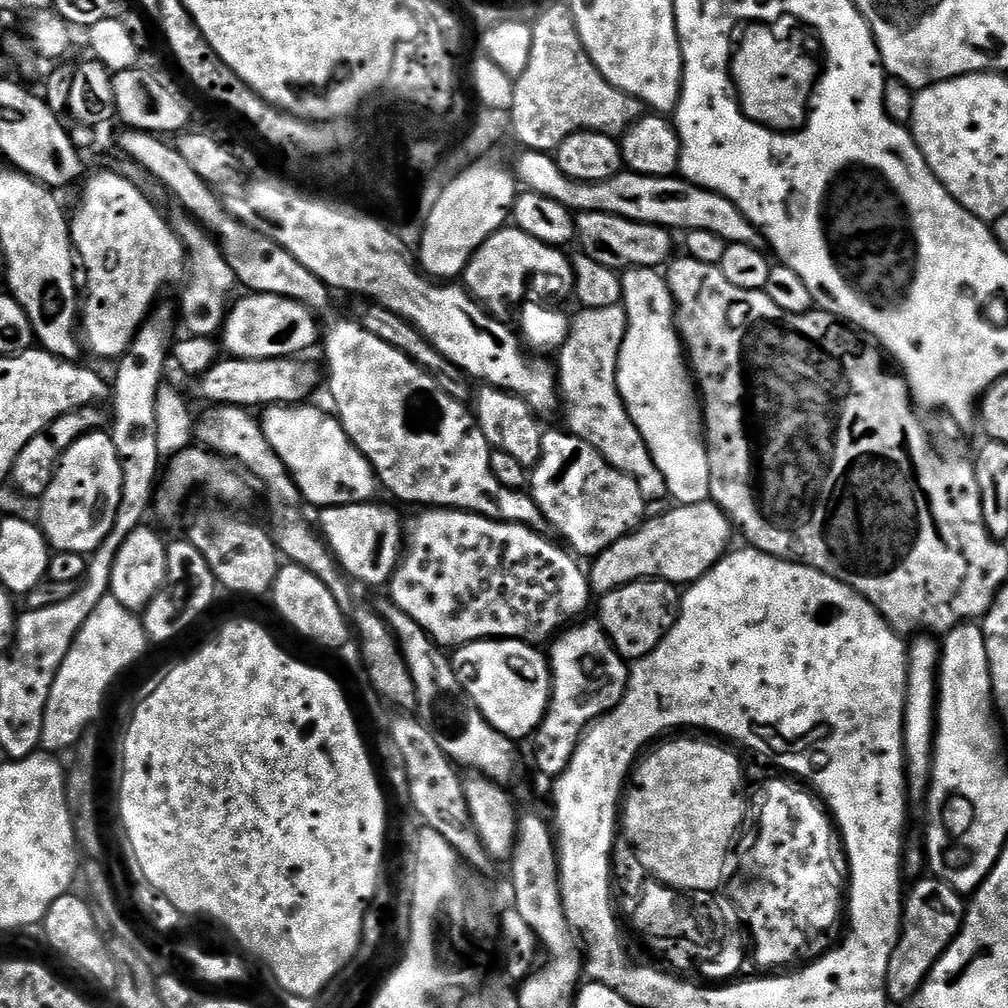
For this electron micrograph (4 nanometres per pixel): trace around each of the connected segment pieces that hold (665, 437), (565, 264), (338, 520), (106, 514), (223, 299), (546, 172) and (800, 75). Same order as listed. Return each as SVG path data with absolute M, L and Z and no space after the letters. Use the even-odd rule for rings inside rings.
M629 268L621 279L621 294L628 325L626 336L622 338L616 371L620 397L630 418L638 426L654 464L662 470L662 478L666 478L667 495L676 499L673 501L677 505L697 504L710 497L710 458L704 438L702 401L676 326L676 303L672 300L672 291L668 288L667 279L657 269Z
M505 226L495 232L477 252L472 253L472 261L468 263L462 277L463 287L472 293L472 297L485 305L489 312L499 313L503 304L520 304L527 296L537 296L540 302L556 300L559 296L569 295L573 291L575 274L567 255L562 254L559 247L542 242L530 234L526 234L515 226Z
M376 503L339 504L321 508L318 512L319 535L327 544L328 551L336 557L336 563L344 569L344 575L357 585L369 584L372 588L380 588L383 584L385 587L391 581L394 570L400 565L406 531L402 516L400 520L394 509Z
M107 431L88 432L70 445L60 458L50 486L45 490L38 504L38 524L49 545L57 552L91 552L110 534L114 526L114 514L118 514L118 502L122 502L122 468L119 465L118 451Z
M177 211L170 216L170 223L178 238L184 243L187 272L186 283L179 289L181 292L180 302L178 301L178 320L182 328L188 331L185 333L189 337L210 338L224 327L228 295L231 294L232 287L237 287L238 281L234 270L230 270L226 258L220 253L220 246L216 240L188 212Z
M531 150L521 153L516 160L516 168L514 167L517 181L529 192L554 198L554 202L562 202L562 206L566 206L574 214L605 212L643 224L658 224L669 230L710 230L710 234L718 234L718 238L729 245L746 244L759 249L765 247L764 235L746 218L746 214L742 214L742 210L738 210L734 202L708 188L699 188L697 184L691 184L679 175L643 176L631 170L621 170L614 178L586 182L562 174L556 164L555 155Z
M748 30L748 36L744 38L742 50L736 60L736 78L740 82L742 99L738 101L739 111L744 117L759 127L765 127L779 132L798 132L806 126L808 121L808 106L812 102L812 91L816 89L818 79L818 64L810 64L810 42L800 34L794 42L782 42L782 44L770 44L776 42L776 38L770 40L770 34L764 36L766 30ZM756 48L768 48L762 54Z

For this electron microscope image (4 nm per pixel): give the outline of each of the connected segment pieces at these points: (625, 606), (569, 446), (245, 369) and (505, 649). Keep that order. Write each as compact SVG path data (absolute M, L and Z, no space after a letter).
M635 580L633 584L615 588L599 597L598 622L618 654L629 662L635 662L659 646L660 639L667 634L680 612L681 595L677 585L665 580Z
M567 430L545 431L542 438L540 461L530 472L530 495L542 510L542 514L554 532L556 528L557 534L555 533L555 535L580 558L599 556L614 542L618 542L628 533L636 531L646 516L646 501L639 493L638 482L635 478L610 466L604 461L602 454L598 454L598 450L594 450L594 446L590 446L582 438L573 436Z
M228 356L217 359L206 371L199 373L192 384L192 392L204 404L232 405L247 410L260 410L270 404L299 404L322 384L322 368L312 360L300 356L282 358L238 358Z
M497 638L461 644L451 653L454 674L464 693L472 699L472 705L484 715L490 726L494 726L494 730L517 742L523 742L535 733L552 697L550 660L540 651L537 645L524 640Z

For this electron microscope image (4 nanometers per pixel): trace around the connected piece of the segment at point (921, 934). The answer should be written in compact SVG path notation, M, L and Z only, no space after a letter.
M920 878L912 889L907 889L904 898L904 918L900 921L898 946L890 954L890 970L886 970L884 990L893 1005L907 1005L912 995L922 987L942 954L952 944L952 939L960 933L964 921L966 900L955 892L944 880Z

